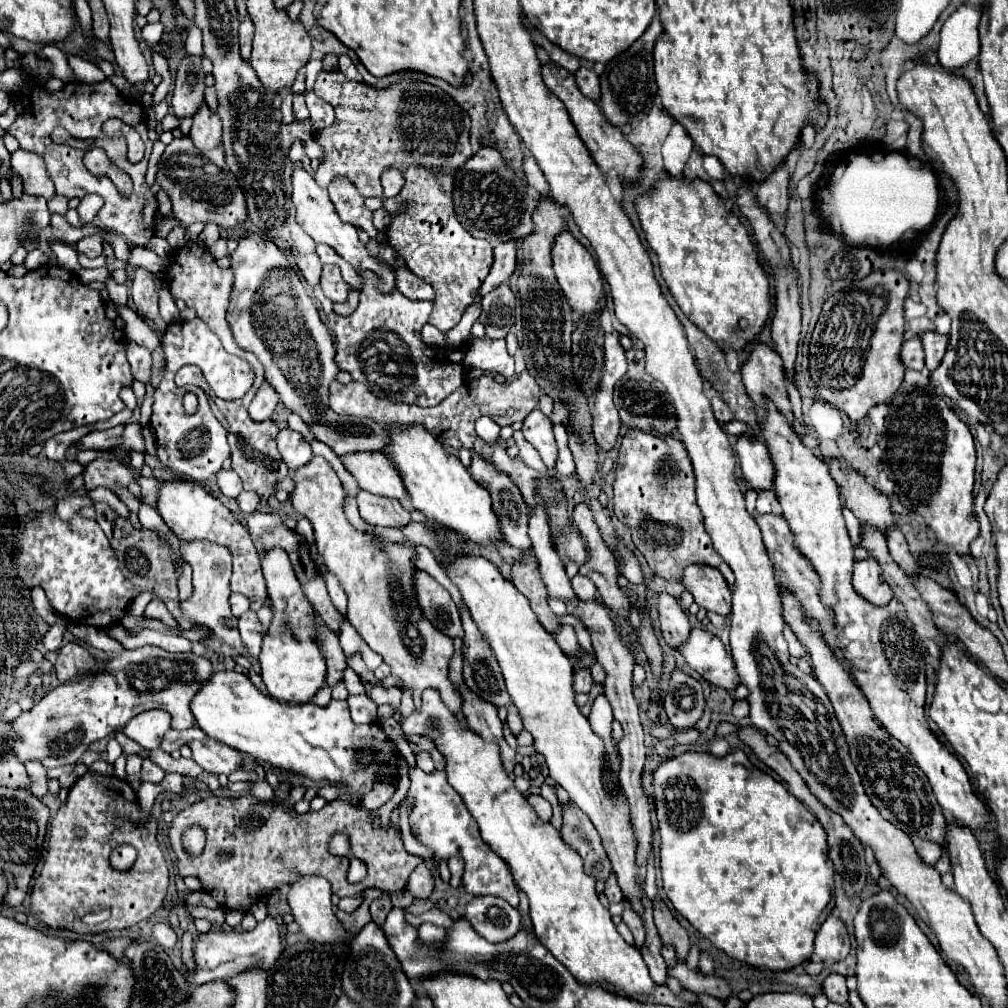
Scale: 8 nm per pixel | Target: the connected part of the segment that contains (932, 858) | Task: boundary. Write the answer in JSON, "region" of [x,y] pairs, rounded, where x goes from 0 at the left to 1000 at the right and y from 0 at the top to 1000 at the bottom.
{"region":[[[908,830],[908,840],[910,840],[914,852],[916,852],[920,858],[928,858],[930,852],[934,850],[934,838],[930,838],[930,836],[926,836],[926,834],[910,832],[910,830]]]}

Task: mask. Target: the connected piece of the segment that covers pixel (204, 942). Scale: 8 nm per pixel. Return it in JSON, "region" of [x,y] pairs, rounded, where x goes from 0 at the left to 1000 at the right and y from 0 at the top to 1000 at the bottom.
{"region":[[[265,910],[263,914],[255,916],[251,924],[225,924],[225,922],[209,922],[205,926],[197,926],[193,938],[191,938],[191,951],[193,951],[193,963],[184,963],[184,971],[191,977],[201,977],[209,973],[219,973],[229,967],[235,967],[237,963],[243,963],[245,959],[253,959],[255,955],[263,955],[263,961],[269,961],[275,949],[279,947],[279,934],[275,916],[271,910]]]}

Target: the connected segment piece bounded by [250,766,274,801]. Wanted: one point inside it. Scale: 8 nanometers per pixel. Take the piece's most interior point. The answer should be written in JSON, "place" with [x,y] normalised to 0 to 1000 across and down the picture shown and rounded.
{"place":[259,783]}

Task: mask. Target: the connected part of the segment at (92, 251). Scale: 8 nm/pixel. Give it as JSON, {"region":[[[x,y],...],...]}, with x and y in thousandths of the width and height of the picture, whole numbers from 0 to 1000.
{"region":[[[90,233],[90,235],[84,235],[76,241],[76,249],[78,251],[84,251],[88,257],[94,257],[100,253],[102,249],[102,237],[98,233]]]}

